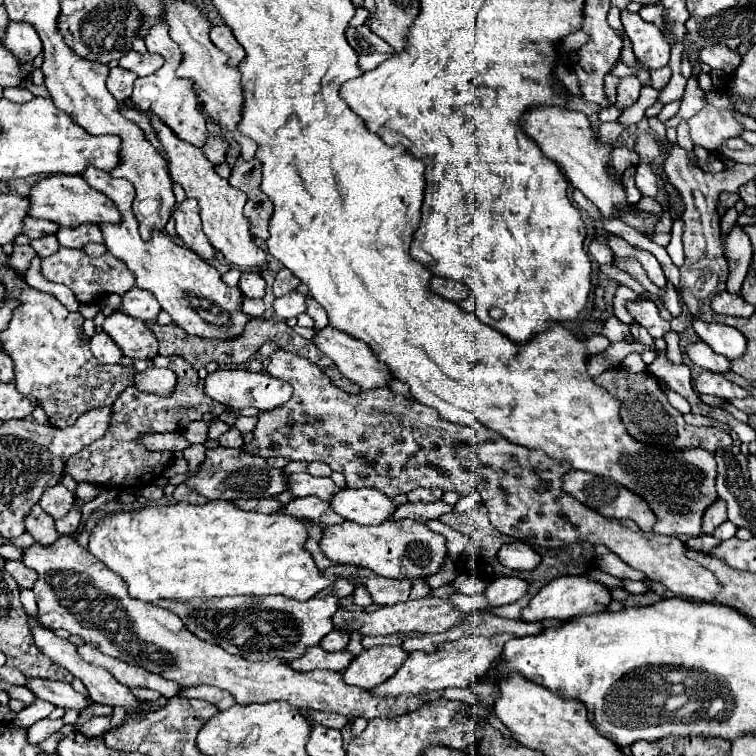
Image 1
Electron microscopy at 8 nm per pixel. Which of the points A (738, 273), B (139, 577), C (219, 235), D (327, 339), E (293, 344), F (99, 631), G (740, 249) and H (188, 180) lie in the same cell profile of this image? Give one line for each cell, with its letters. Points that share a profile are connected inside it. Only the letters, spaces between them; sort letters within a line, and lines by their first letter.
A G
B
C H
D
E
F

